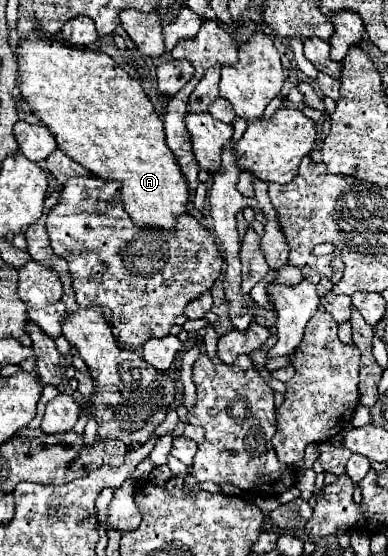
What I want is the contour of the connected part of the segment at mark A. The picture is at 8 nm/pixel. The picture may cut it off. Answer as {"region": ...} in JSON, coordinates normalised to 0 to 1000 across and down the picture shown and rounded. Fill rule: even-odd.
{"region":[[[82,59],[72,74],[46,81],[46,156],[77,196],[113,218],[149,254],[149,264],[165,275],[216,297],[232,311],[258,322],[299,322],[314,329],[309,347],[325,383],[356,405],[392,405],[423,415],[448,412],[454,394],[485,379],[495,362],[485,326],[464,308],[454,282],[423,254],[418,210],[402,207],[397,189],[376,174],[371,160],[351,142],[340,142],[314,121],[294,113],[289,103],[258,92],[201,92],[180,88],[165,77],[149,77],[139,67],[108,67]]]}

